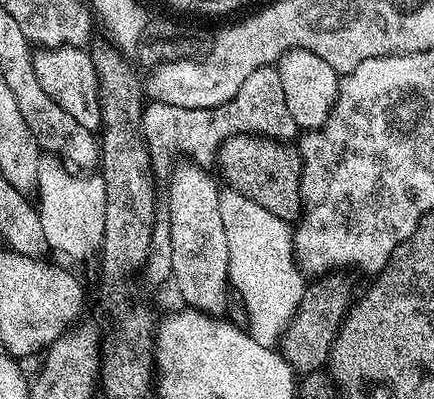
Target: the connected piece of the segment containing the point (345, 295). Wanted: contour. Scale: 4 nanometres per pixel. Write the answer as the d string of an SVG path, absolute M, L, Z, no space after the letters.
M329 271L309 280L304 287L300 306L282 338L282 352L297 374L312 373L329 364L334 339L354 304L352 285L344 271Z

